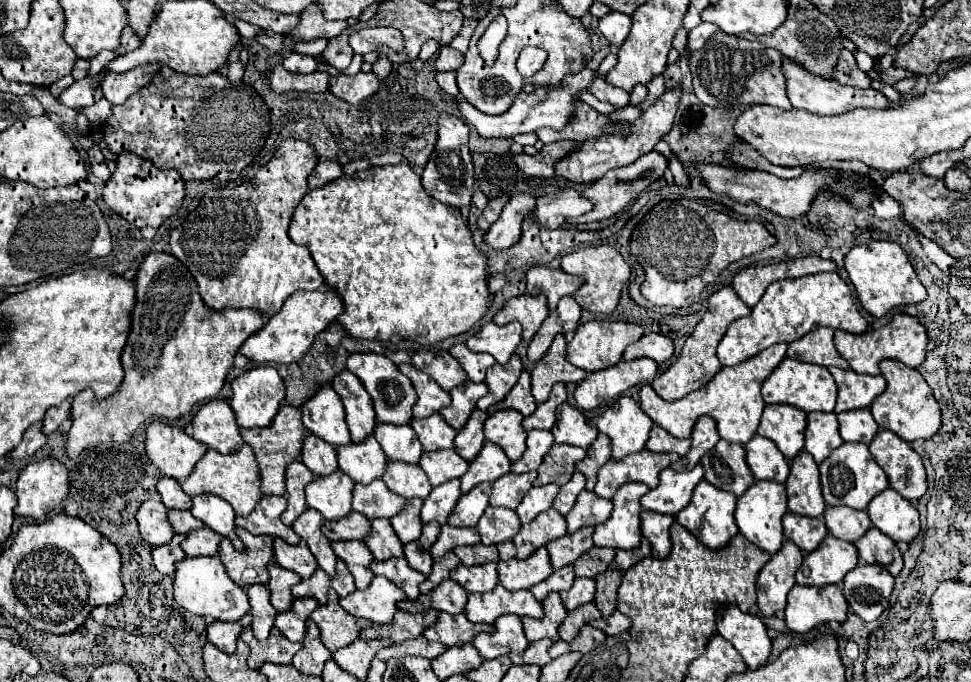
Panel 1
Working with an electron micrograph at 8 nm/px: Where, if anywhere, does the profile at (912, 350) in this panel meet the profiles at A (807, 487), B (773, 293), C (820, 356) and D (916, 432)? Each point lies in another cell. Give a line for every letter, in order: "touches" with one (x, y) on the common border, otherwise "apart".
A: apart
B: touches (851, 332)
C: touches (838, 350)
D: touches (896, 360)

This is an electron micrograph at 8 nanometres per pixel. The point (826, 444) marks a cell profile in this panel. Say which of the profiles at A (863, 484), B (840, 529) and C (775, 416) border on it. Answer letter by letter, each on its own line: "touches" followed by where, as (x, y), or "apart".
A: touches (830, 452)
B: apart
C: touches (804, 432)

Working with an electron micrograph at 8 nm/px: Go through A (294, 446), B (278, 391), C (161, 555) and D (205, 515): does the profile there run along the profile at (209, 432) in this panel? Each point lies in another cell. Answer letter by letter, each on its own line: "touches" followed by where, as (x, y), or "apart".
A: touches (241, 436)
B: touches (234, 414)
C: apart
D: apart

